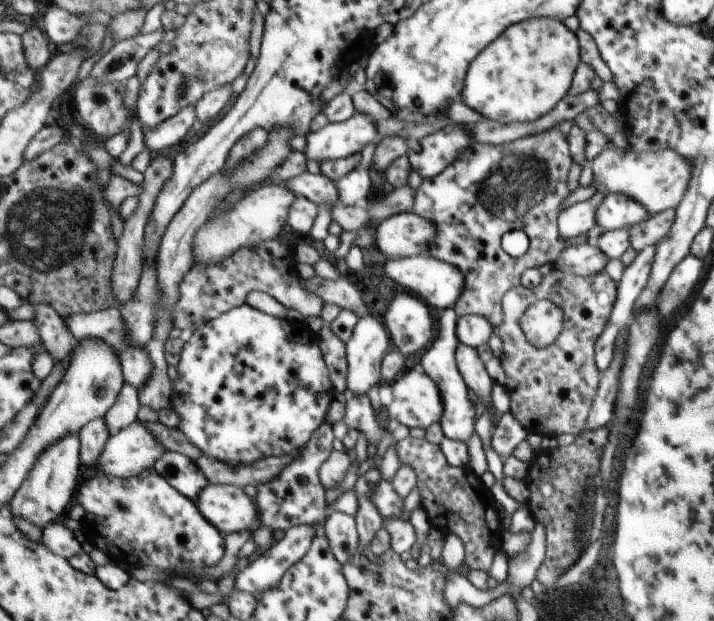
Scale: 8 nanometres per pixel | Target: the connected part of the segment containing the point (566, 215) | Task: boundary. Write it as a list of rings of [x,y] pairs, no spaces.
[[[598,191],[590,200],[576,203],[562,210],[558,217],[558,228],[562,238],[571,240],[571,238],[588,234],[597,224],[595,212],[605,196],[603,192]]]

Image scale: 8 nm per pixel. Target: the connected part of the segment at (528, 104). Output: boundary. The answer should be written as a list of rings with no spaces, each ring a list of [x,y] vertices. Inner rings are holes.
[[[534,17],[510,26],[490,50],[478,54],[478,62],[466,75],[461,100],[485,118],[502,124],[538,121],[568,96],[572,76],[581,63],[574,32],[558,19]]]

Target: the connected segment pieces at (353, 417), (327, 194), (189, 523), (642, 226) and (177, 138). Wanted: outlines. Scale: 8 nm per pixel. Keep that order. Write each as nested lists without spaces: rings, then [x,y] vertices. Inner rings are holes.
[[[347,389],[344,393],[345,422],[348,429],[355,427],[358,432],[362,431],[370,442],[377,446],[382,440],[382,429],[375,418],[374,408],[367,394],[354,394]]]
[[[302,172],[300,176],[294,176],[286,182],[286,188],[295,196],[302,196],[317,206],[324,202],[333,205],[338,203],[338,190],[334,186],[334,181],[321,173]]]
[[[156,468],[130,478],[118,478],[102,473],[82,483],[79,502],[87,513],[82,520],[83,538],[88,539],[97,549],[106,552],[113,563],[121,565],[128,572],[145,565],[172,571],[194,571],[198,568],[214,567],[224,557],[224,540],[218,528],[205,518],[197,501],[182,494]]]
[[[666,209],[632,225],[628,228],[632,248],[639,251],[645,246],[657,245],[668,234],[674,222],[675,209]]]
[[[190,106],[182,110],[181,114],[164,122],[158,130],[145,132],[149,149],[152,153],[160,153],[166,148],[178,146],[190,134],[196,120],[198,120],[198,106]]]

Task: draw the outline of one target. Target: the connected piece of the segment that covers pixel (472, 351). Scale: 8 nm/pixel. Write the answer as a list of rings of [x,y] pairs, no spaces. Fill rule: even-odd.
[[[460,343],[455,352],[458,370],[462,373],[467,387],[474,390],[478,396],[480,411],[484,409],[491,415],[494,422],[496,409],[491,394],[493,393],[494,380],[490,378],[485,364],[480,360],[477,349]]]

